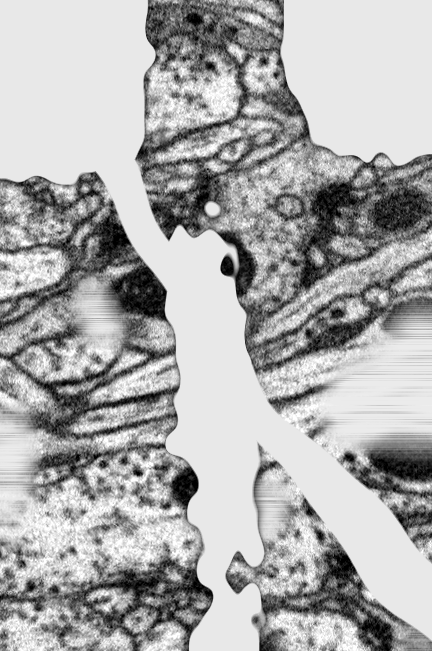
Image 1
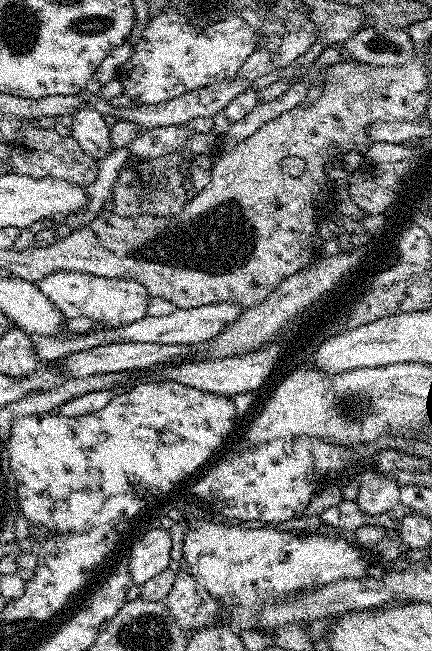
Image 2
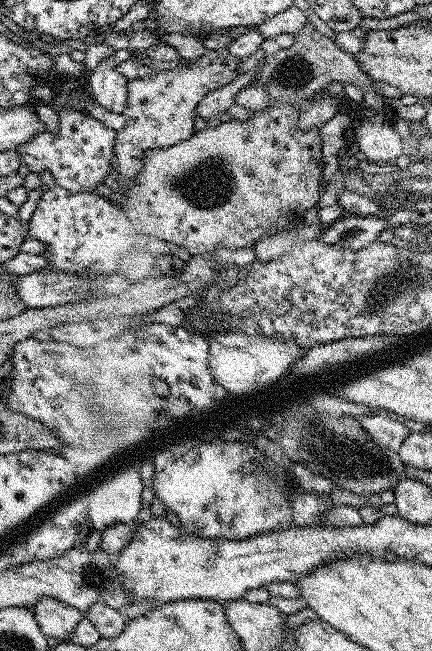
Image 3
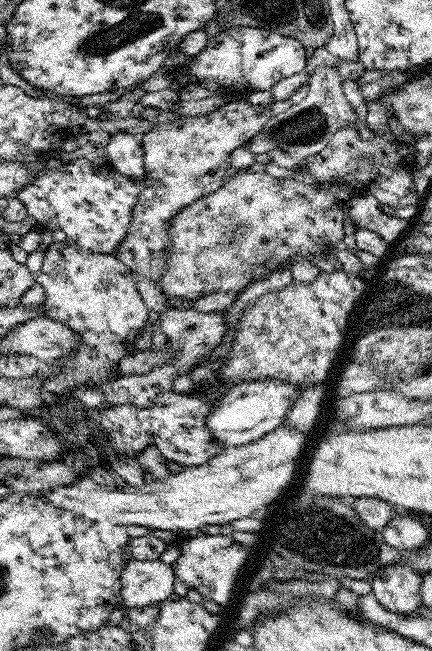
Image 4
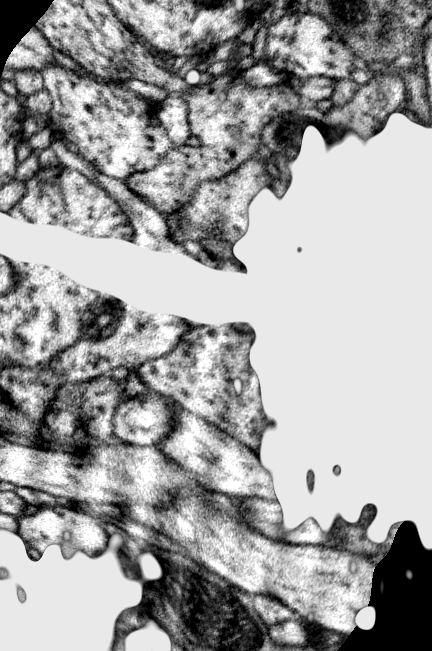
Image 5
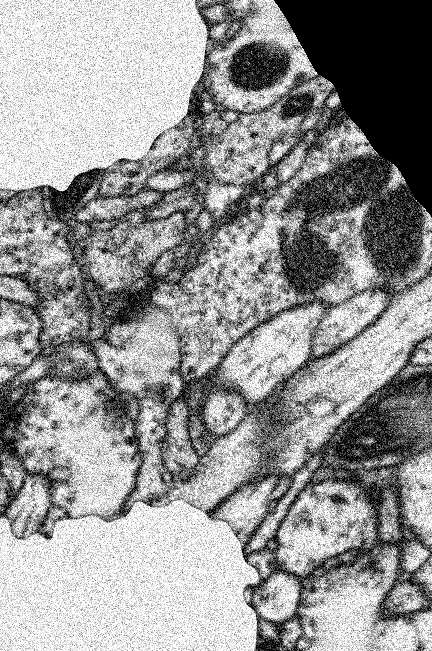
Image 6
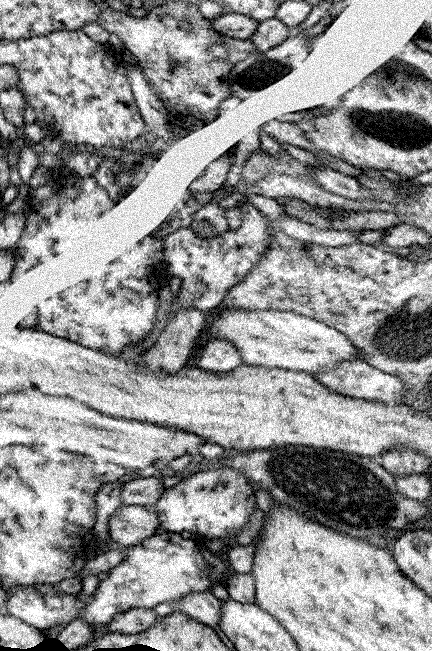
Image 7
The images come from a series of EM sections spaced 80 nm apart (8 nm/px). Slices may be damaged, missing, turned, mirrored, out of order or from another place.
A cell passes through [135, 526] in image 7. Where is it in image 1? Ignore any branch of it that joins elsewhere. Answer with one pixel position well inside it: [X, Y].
[160, 650]

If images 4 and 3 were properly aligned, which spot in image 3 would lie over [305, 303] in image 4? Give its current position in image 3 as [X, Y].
[273, 273]

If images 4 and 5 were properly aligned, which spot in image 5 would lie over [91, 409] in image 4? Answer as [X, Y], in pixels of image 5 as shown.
[20, 365]

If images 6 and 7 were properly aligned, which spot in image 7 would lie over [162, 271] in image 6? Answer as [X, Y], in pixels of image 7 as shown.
[296, 219]

